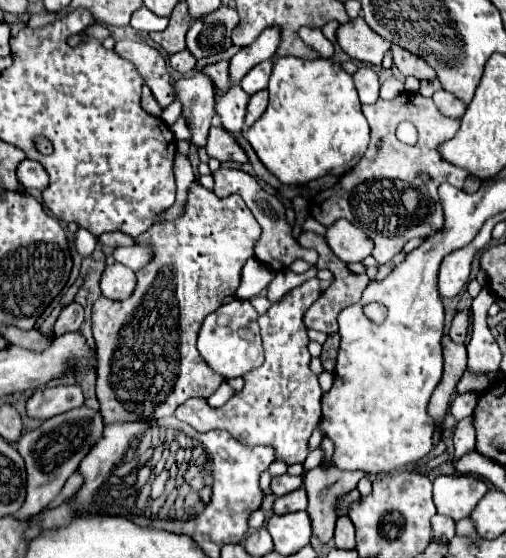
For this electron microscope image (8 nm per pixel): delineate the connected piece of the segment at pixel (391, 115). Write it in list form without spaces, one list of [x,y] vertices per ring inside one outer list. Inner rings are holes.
[[[404,92],[394,100],[378,100],[370,106],[362,106],[362,112],[370,124],[370,144],[366,154],[338,180],[338,184],[316,194],[310,212],[324,226],[334,224],[338,218],[346,218],[362,228],[374,242],[374,260],[382,266],[392,260],[410,238],[430,238],[444,226],[438,186],[450,182],[452,186],[462,188],[468,172],[446,162],[438,152],[438,146],[458,132],[460,120],[444,116],[432,98]],[[404,120],[414,122],[418,130],[416,146],[406,146],[396,138],[396,126]],[[420,172],[430,178],[424,182],[418,178]]]

